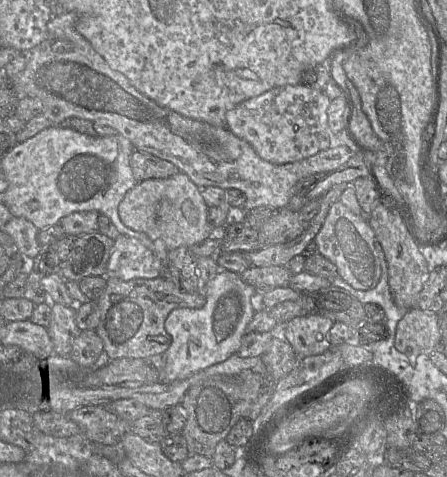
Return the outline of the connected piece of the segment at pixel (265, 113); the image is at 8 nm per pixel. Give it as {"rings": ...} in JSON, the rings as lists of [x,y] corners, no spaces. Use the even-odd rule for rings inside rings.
{"rings":[[[299,83],[271,89],[252,97],[226,113],[226,128],[244,140],[264,160],[282,165],[326,150],[334,144],[328,124],[330,98],[322,90]]]}

